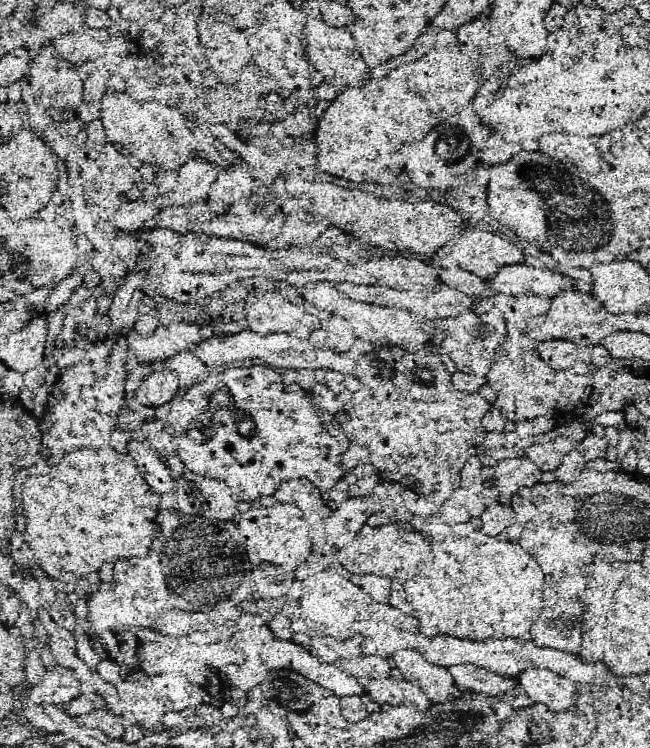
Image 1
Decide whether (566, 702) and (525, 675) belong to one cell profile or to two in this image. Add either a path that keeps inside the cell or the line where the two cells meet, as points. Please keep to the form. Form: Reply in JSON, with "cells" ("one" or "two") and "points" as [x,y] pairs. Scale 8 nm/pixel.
{"cells":"one","points":[[557,692],[539,690]]}

